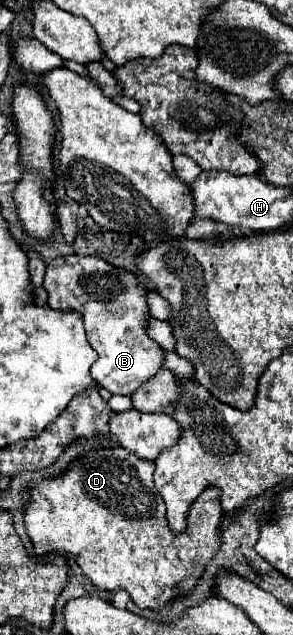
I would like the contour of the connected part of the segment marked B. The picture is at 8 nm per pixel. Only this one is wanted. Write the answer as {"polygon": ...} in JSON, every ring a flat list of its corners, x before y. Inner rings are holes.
{"polygon":[[66,256,56,258,44,276,44,290,48,292,48,306,52,310,74,310,84,316,84,326,88,334,90,346,98,352,98,360,92,364,90,374,92,378,112,394,132,394,138,390,148,378,156,376,156,372,164,366,164,352,162,348,148,336,148,322,150,322,150,308,148,308,148,292,150,288,138,280,136,274,116,268,98,256]]}

